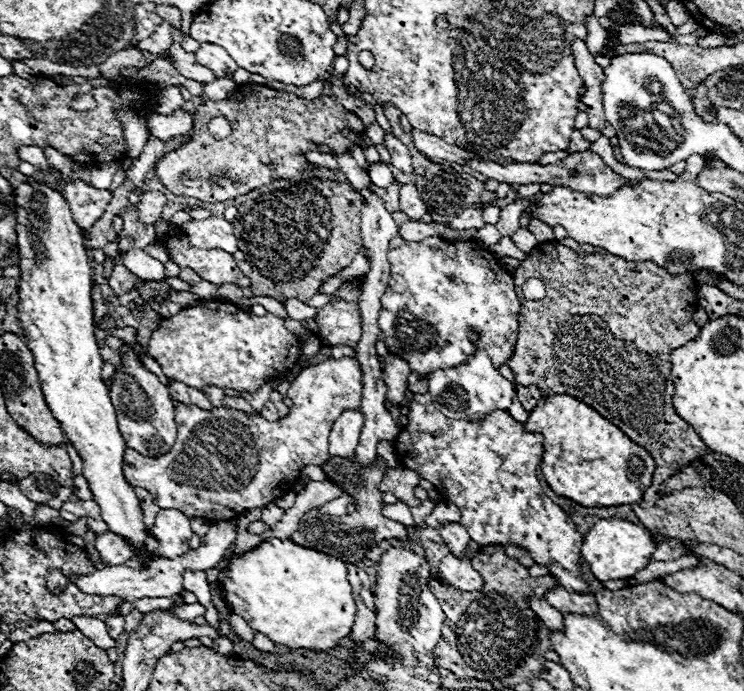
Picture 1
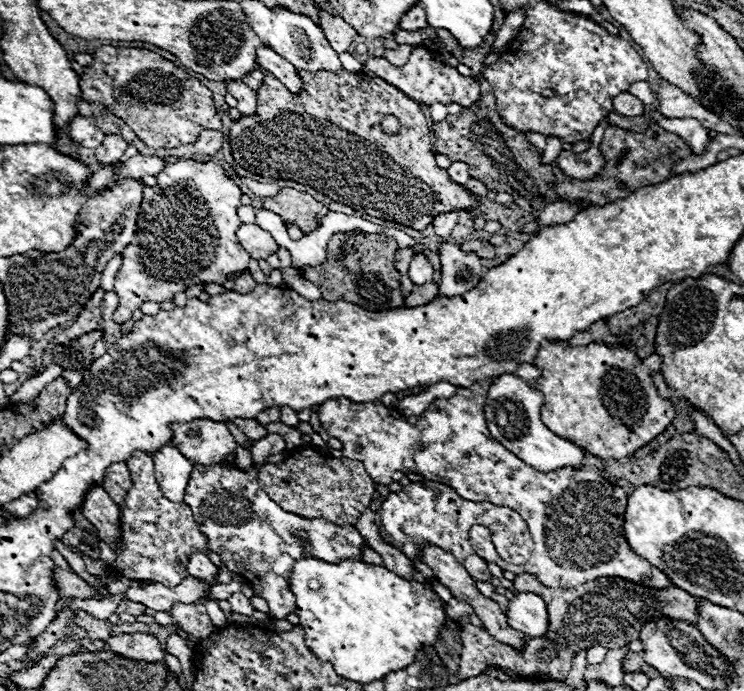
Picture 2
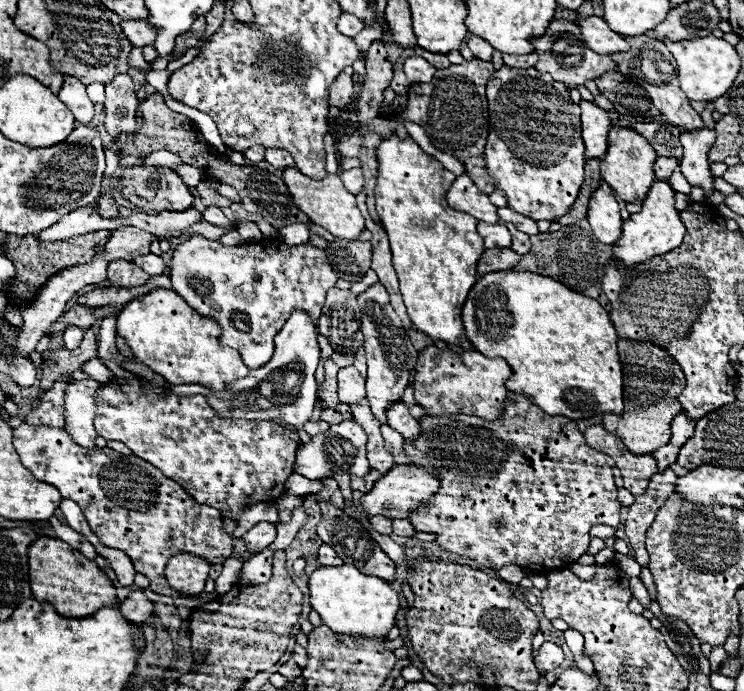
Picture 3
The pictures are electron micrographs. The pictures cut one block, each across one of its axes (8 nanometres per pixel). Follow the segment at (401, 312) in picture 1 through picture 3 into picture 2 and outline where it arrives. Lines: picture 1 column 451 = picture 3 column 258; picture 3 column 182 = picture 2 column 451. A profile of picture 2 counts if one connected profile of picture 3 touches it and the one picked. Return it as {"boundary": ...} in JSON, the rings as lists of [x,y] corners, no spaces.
{"boundary":[[[442,242],[440,256],[440,284],[438,296],[454,298],[478,286],[484,276],[480,258],[476,252],[464,252],[458,244]]]}

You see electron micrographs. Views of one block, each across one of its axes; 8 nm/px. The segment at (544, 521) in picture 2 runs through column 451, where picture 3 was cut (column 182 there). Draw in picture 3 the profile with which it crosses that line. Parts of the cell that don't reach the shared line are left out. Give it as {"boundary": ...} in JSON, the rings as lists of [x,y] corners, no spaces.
{"boundary":[[[112,378],[110,382],[102,384],[94,426],[98,436],[124,442],[136,456],[160,468],[168,478],[184,486],[184,490],[188,490],[196,502],[210,504],[218,508],[222,516],[230,514],[234,520],[238,518],[240,510],[258,502],[272,502],[282,496],[286,492],[284,482],[294,472],[292,468],[298,440],[296,432],[290,432],[270,420],[232,420],[216,416],[206,396],[176,396],[170,388],[166,390],[164,386],[144,378]]]}

